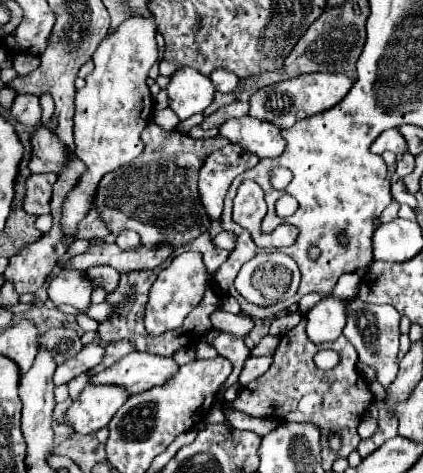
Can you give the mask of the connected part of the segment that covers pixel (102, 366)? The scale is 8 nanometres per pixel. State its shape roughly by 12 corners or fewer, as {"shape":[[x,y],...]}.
{"shape":[[127,341],[109,343],[103,361],[90,370],[89,377],[111,367],[133,351]]}

